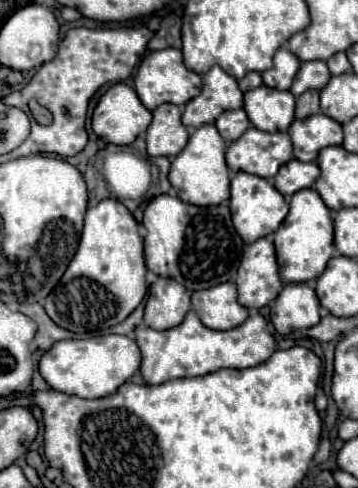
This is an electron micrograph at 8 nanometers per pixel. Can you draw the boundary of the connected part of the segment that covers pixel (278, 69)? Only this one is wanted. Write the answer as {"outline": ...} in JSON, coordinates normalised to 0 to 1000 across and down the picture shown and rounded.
{"outline":[[[782,98],[765,115],[765,135],[743,148],[732,148],[732,164],[743,176],[771,180],[771,184],[804,184],[827,148],[838,139],[838,123],[816,115],[799,98]]]}

